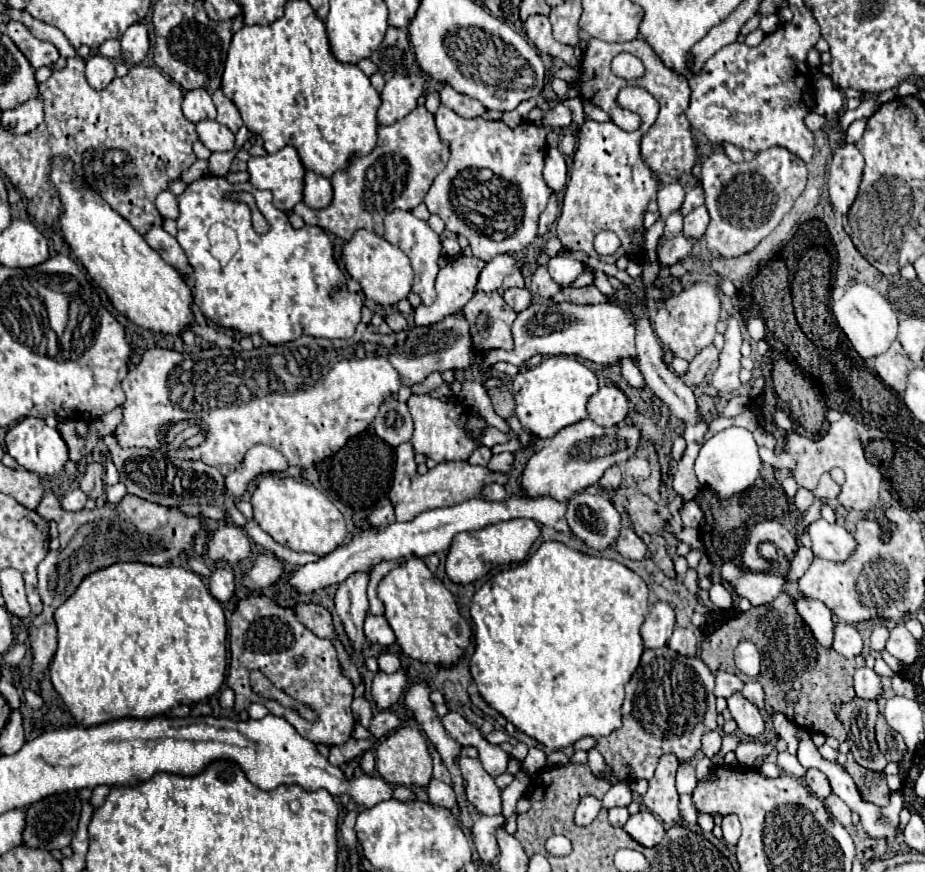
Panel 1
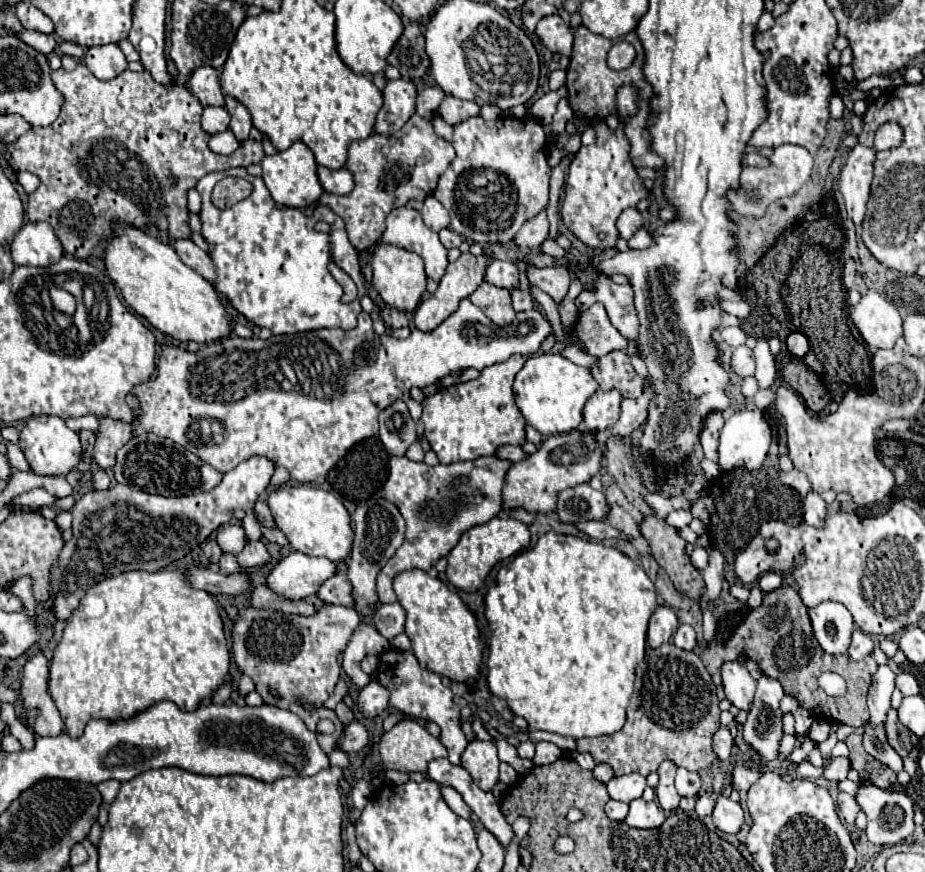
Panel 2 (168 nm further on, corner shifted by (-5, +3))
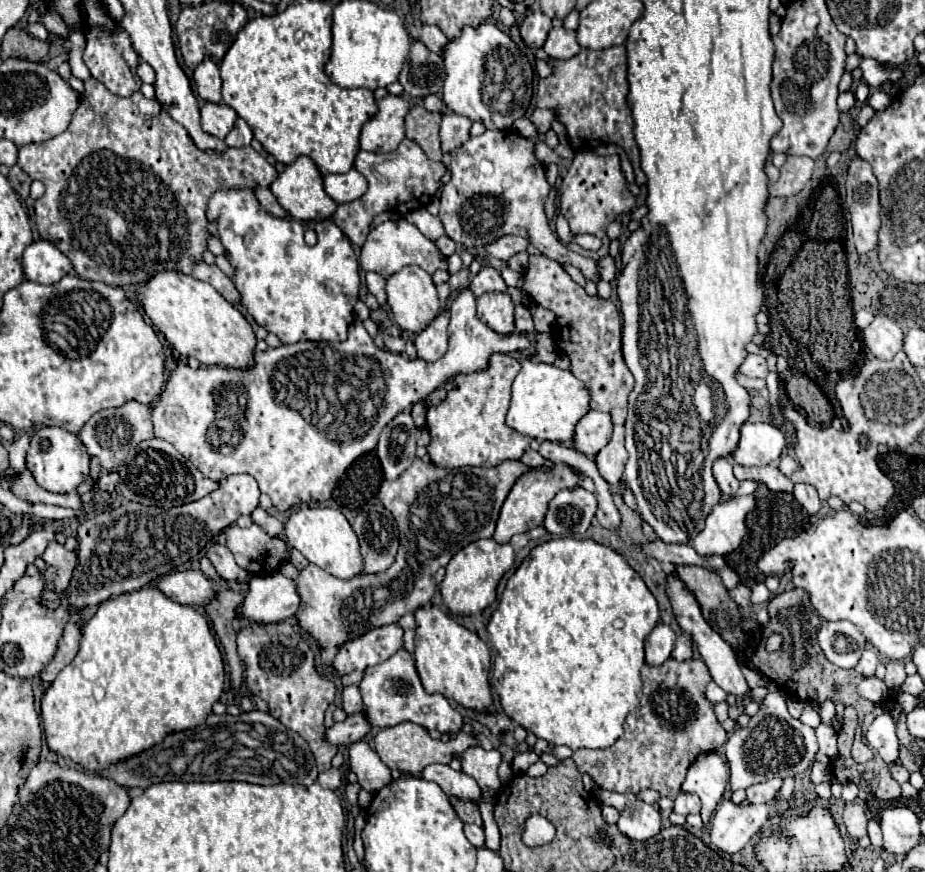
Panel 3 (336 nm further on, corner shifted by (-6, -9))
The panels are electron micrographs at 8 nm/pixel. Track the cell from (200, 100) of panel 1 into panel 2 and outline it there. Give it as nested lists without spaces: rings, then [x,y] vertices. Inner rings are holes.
[[[197,67],[197,71],[193,71],[189,79],[189,87],[203,107],[225,103],[225,97],[219,85],[219,71],[215,67]]]

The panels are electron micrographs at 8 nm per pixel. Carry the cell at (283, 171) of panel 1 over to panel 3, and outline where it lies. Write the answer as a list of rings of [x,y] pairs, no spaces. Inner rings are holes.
[[[298,157],[292,165],[288,165],[270,185],[272,195],[278,199],[278,203],[298,221],[312,221],[312,219],[328,219],[334,209],[336,203],[326,195],[324,187],[322,187],[322,175],[318,171],[318,167],[314,165],[314,161],[310,157]]]

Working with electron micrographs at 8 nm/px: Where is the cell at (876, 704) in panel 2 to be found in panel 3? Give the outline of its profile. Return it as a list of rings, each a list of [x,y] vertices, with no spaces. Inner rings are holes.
[[[878,715],[870,725],[866,739],[886,763],[894,763],[898,759],[896,723],[890,719],[890,715]]]

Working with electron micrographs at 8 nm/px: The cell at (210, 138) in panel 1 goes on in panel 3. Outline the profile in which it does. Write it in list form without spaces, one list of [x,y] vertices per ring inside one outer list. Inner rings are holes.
[[[204,103],[200,113],[202,113],[202,131],[216,139],[224,139],[234,127],[234,121],[238,117],[236,111],[224,103]]]

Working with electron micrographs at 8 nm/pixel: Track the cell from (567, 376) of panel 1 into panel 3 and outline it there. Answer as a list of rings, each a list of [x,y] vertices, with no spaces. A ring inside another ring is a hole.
[[[524,361],[518,377],[512,383],[512,401],[506,415],[508,427],[514,431],[534,437],[538,441],[558,441],[570,445],[574,441],[576,423],[590,411],[590,391],[570,371],[558,369],[556,365]]]

